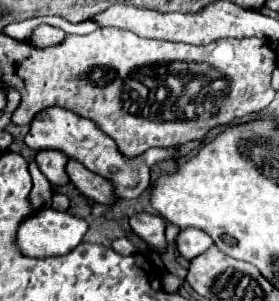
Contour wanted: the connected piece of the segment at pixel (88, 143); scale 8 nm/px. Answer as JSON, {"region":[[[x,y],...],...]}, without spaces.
{"region":[[[47,107],[45,111],[37,113],[35,119],[31,121],[31,131],[25,137],[25,143],[35,151],[61,149],[67,157],[81,161],[89,171],[95,171],[95,173],[107,177],[109,181],[113,181],[121,199],[137,199],[143,191],[149,189],[151,165],[155,165],[159,161],[179,161],[185,155],[189,155],[191,151],[195,151],[203,141],[193,141],[193,143],[185,143],[181,147],[167,147],[167,149],[153,147],[137,159],[125,159],[119,153],[115,141],[109,135],[105,135],[105,131],[97,129],[97,123],[93,123],[81,115],[75,115],[73,111],[63,109],[63,107]]]}

